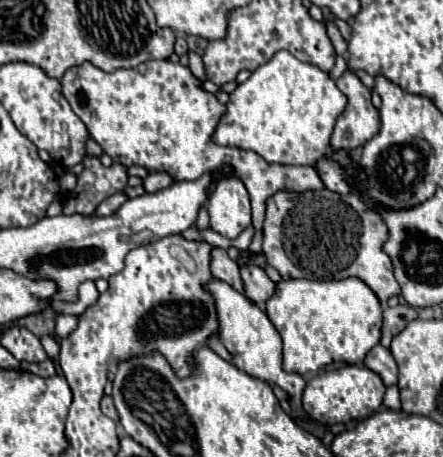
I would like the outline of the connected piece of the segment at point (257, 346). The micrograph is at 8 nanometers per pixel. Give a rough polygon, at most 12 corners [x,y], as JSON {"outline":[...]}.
{"outline":[[211,281],[219,337],[237,369],[281,387],[305,419],[305,379],[283,369],[281,337],[263,309]]}

